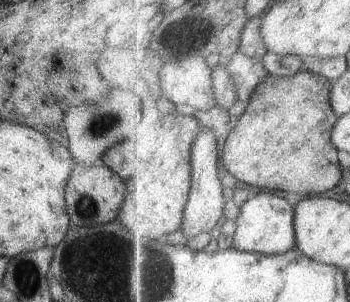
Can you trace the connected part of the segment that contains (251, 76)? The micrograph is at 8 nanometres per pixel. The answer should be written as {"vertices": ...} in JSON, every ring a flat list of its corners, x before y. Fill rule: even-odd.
{"vertices":[[241,50,227,65,237,82,240,101,246,105,251,104,259,84,271,75,264,60,255,60]]}

